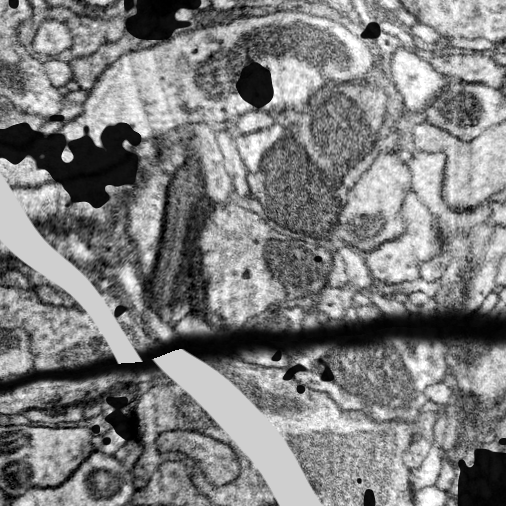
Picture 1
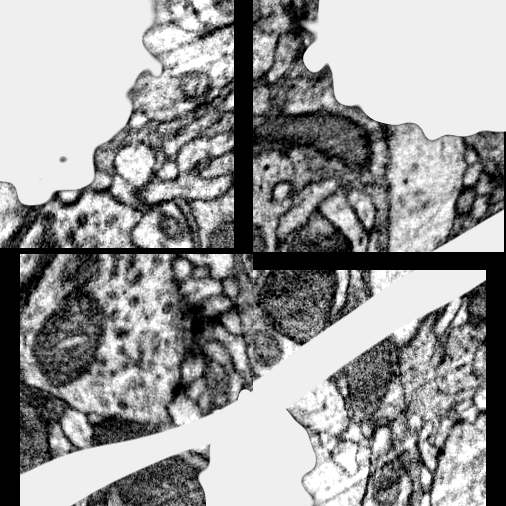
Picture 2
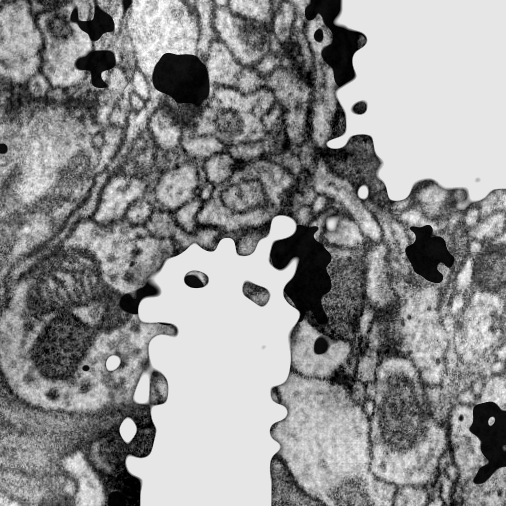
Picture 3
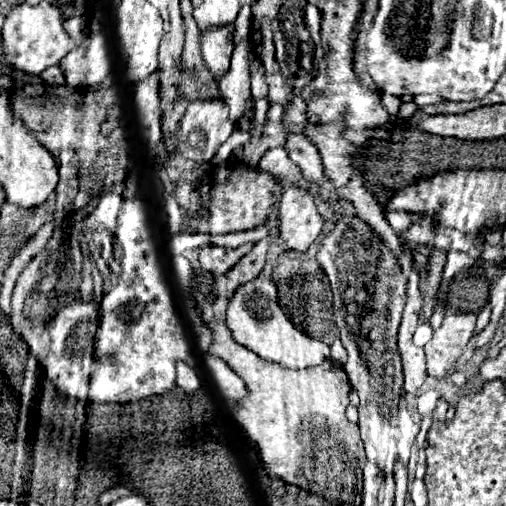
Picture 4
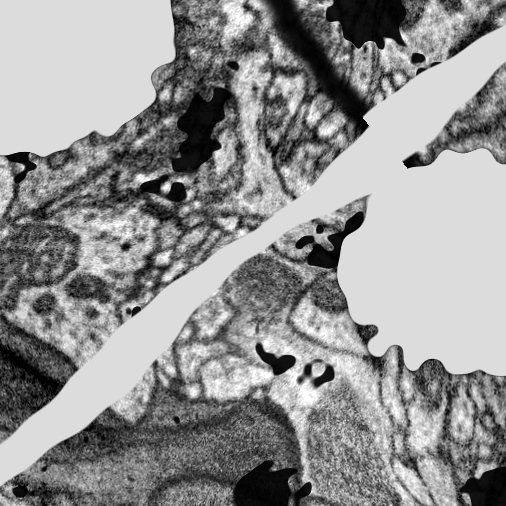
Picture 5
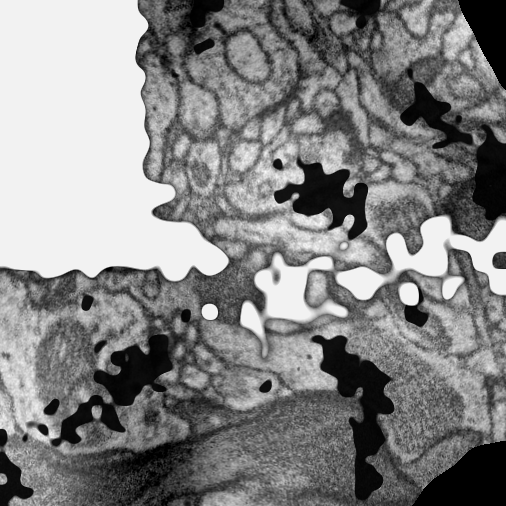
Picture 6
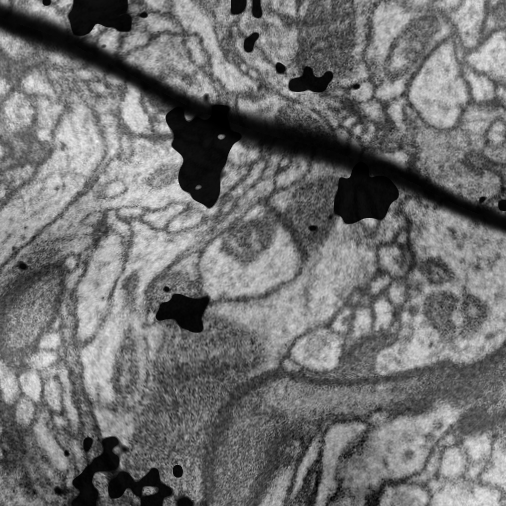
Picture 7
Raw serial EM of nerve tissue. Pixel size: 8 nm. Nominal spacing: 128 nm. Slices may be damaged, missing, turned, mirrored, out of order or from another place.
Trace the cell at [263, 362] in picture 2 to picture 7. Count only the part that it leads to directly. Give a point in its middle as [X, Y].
[247, 256]

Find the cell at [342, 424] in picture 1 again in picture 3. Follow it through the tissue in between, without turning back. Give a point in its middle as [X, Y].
[49, 156]

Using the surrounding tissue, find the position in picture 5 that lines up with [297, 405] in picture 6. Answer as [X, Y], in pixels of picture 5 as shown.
[249, 407]

